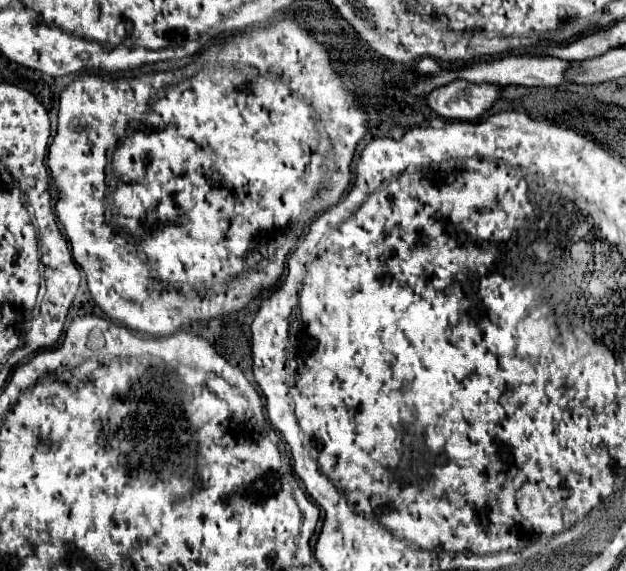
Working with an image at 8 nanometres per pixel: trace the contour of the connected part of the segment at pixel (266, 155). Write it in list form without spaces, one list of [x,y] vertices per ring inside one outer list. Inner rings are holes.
[[[285,17],[285,19],[279,19],[279,21],[271,23],[271,25],[265,25],[265,27],[259,27],[259,29],[253,29],[244,34],[233,34],[227,36],[220,40],[218,44],[214,45],[217,49],[207,49],[200,53],[197,56],[197,61],[184,68],[190,76],[181,79],[181,81],[175,81],[175,83],[171,83],[171,81],[163,81],[163,73],[161,72],[149,73],[147,75],[142,74],[142,76],[139,75],[136,77],[107,77],[107,75],[95,75],[95,73],[79,73],[79,75],[75,77],[75,81],[69,83],[69,85],[63,89],[63,93],[59,95],[57,135],[55,135],[53,143],[51,143],[51,147],[49,147],[49,169],[51,169],[51,177],[53,177],[53,181],[55,181],[55,193],[57,193],[57,203],[55,203],[57,217],[59,217],[59,221],[63,223],[63,227],[65,227],[65,235],[67,235],[69,241],[71,241],[75,261],[77,261],[77,263],[81,265],[81,269],[85,271],[85,277],[87,277],[87,283],[89,283],[89,291],[91,291],[91,297],[93,297],[95,305],[97,305],[97,307],[99,307],[109,319],[115,319],[115,321],[119,321],[119,323],[131,327],[133,331],[137,331],[137,333],[149,337],[171,335],[179,331],[182,327],[182,329],[187,329],[193,324],[200,326],[209,319],[231,313],[238,313],[242,311],[252,299],[261,295],[262,292],[275,287],[280,281],[281,273],[284,271],[287,256],[297,247],[297,238],[302,234],[303,226],[307,225],[307,223],[311,223],[319,213],[336,205],[340,201],[345,189],[349,187],[351,180],[353,179],[353,174],[351,173],[353,153],[355,153],[357,143],[367,135],[367,127],[369,127],[369,115],[366,109],[364,109],[364,103],[362,102],[360,95],[351,89],[347,89],[347,87],[343,85],[339,73],[337,73],[335,67],[333,67],[333,59],[331,59],[327,47],[319,45],[319,43],[313,39],[311,31],[305,29],[303,25],[299,25],[297,21]],[[329,161],[332,161],[339,167],[337,171],[329,173],[329,176],[327,177],[327,171],[329,171],[329,165],[327,165],[327,163],[329,163]]]

